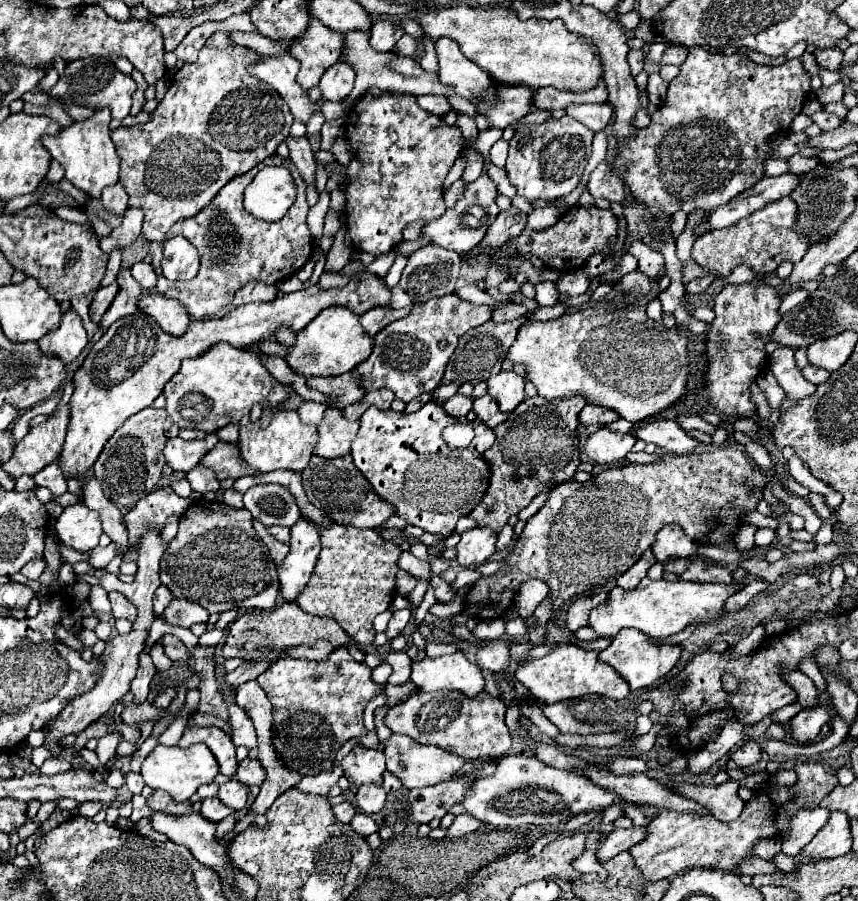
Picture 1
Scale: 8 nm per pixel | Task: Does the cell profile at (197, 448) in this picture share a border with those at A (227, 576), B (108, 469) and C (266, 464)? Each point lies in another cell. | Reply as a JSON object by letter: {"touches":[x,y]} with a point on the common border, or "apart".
{"A":"apart","B":{"touches":[163,452]},"C":"apart"}

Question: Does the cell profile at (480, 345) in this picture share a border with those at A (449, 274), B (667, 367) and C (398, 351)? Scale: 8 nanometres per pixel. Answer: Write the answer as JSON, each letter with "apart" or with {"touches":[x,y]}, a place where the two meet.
{"A":"apart","B":{"touches":[515,338]},"C":{"touches":[459,345]}}

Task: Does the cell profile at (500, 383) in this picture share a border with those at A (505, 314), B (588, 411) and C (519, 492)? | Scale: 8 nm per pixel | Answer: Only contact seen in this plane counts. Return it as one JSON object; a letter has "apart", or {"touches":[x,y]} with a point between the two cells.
{"A":"apart","B":"apart","C":{"touches":[517,406]}}

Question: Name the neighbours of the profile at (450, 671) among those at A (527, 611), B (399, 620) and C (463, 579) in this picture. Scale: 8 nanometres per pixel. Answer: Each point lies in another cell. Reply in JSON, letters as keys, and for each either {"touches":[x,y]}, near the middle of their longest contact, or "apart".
{"A":"apart","B":"apart","C":"apart"}

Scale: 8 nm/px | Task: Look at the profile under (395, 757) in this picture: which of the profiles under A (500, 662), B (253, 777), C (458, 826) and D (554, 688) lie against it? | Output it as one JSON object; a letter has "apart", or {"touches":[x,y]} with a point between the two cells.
{"A":"apart","B":"apart","C":"apart","D":"apart"}

